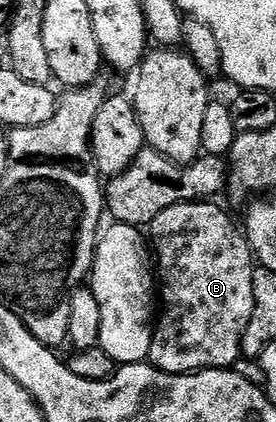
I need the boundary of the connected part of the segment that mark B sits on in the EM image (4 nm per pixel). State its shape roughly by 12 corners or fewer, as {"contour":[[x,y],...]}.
{"contour":[[210,200],[148,227],[160,283],[148,361],[243,357],[256,259]]}

